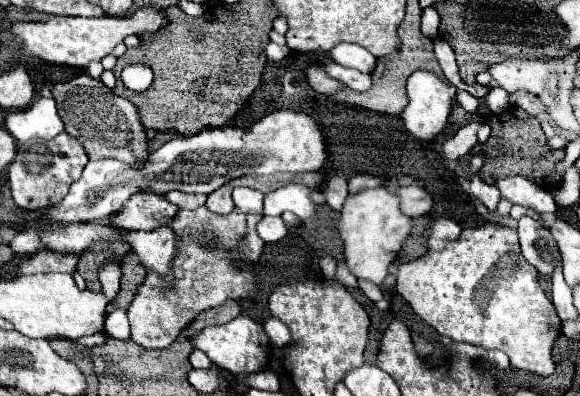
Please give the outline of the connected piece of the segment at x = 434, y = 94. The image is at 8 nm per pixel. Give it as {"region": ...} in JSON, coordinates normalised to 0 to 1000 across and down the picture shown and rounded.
{"region":[[[714,179],[700,210],[700,240],[703,240],[703,265],[693,285],[697,321],[721,351],[738,351],[738,356],[748,351],[772,306],[779,255],[786,245],[786,220],[745,179]]]}

